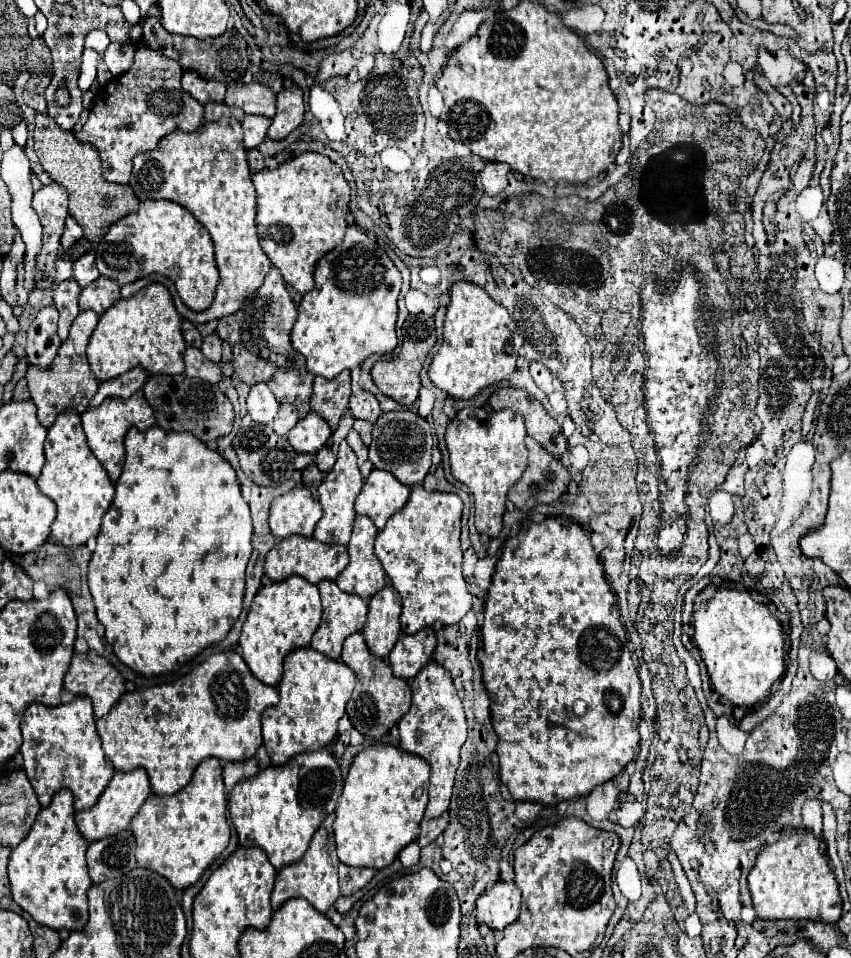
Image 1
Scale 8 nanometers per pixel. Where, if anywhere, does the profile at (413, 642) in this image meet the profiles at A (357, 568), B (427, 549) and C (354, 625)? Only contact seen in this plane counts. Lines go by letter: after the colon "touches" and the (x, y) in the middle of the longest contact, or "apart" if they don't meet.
A: apart
B: touches (416, 631)
C: apart

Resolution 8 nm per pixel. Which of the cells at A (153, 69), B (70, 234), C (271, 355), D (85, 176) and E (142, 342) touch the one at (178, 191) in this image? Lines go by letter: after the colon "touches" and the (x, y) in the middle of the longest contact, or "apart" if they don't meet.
A: touches (157, 144)
B: apart
C: touches (248, 297)
D: touches (134, 191)
E: touches (175, 306)

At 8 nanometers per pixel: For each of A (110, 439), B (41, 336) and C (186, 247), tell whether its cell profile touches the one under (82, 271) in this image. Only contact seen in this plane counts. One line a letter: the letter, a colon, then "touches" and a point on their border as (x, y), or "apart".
A: apart
B: apart
C: touches (95, 262)

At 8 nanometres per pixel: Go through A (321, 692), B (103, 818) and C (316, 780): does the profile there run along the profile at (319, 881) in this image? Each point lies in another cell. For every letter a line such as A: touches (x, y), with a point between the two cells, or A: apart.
A: apart
B: apart
C: touches (308, 845)

